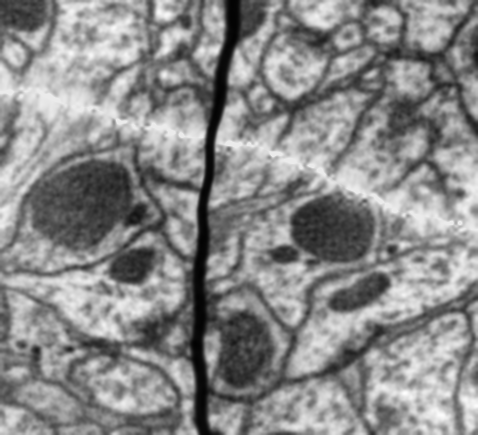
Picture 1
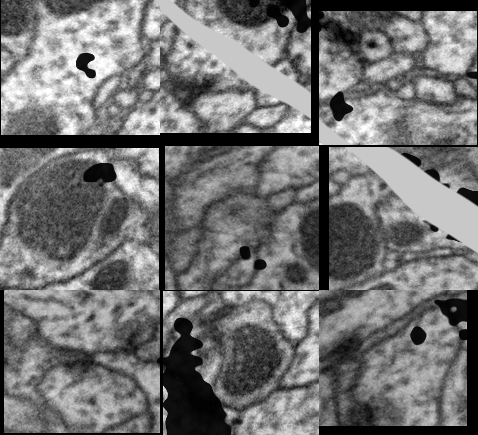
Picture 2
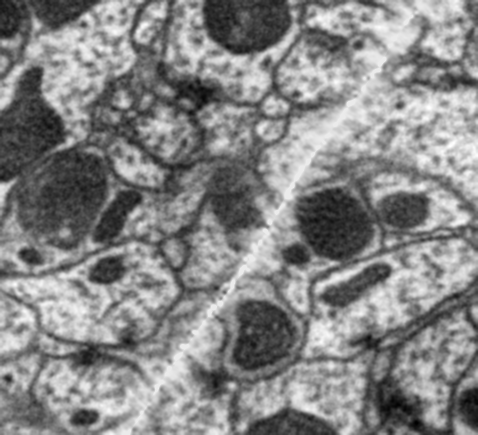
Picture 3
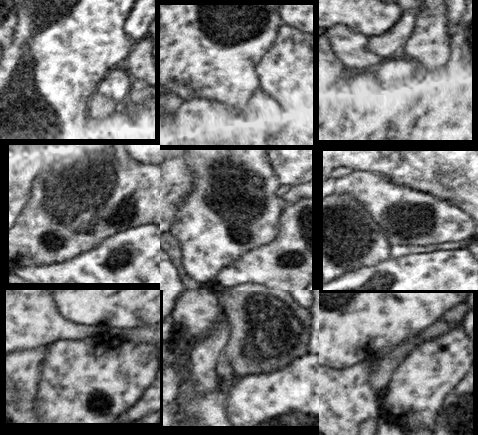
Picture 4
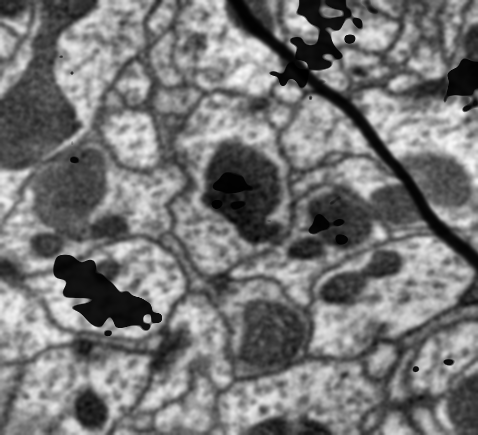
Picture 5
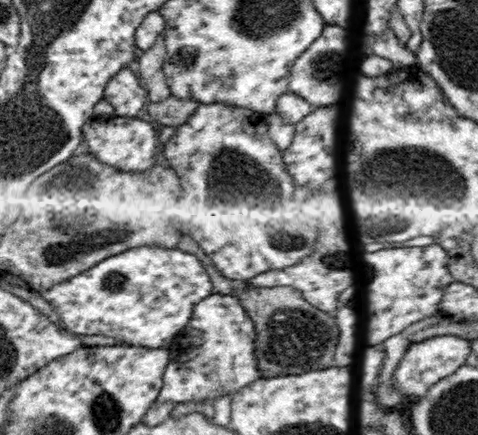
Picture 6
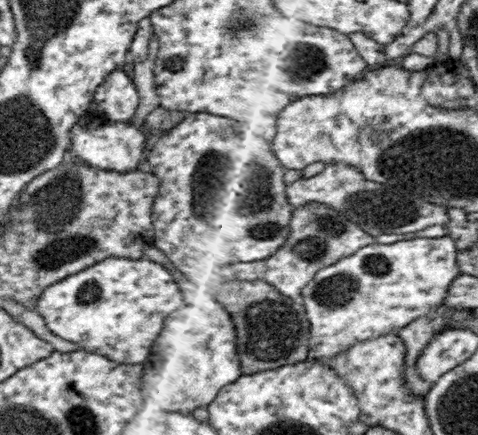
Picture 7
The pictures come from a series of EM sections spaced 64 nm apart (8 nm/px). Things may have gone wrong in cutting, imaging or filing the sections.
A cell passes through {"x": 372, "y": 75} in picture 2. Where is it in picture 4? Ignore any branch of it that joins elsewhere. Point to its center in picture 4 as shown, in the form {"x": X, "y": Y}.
{"x": 389, "y": 44}

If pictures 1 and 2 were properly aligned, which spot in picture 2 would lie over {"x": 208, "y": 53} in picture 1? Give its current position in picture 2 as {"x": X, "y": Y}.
{"x": 190, "y": 57}

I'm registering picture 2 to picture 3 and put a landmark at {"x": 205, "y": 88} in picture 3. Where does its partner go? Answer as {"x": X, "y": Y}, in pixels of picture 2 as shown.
{"x": 199, "y": 82}

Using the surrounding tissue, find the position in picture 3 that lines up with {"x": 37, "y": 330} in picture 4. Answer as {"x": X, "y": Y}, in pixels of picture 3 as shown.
{"x": 22, "y": 347}

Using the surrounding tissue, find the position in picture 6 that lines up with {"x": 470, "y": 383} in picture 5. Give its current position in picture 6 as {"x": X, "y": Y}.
{"x": 455, "y": 393}

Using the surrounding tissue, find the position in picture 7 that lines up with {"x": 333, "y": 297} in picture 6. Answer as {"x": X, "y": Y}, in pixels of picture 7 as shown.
{"x": 301, "y": 288}

